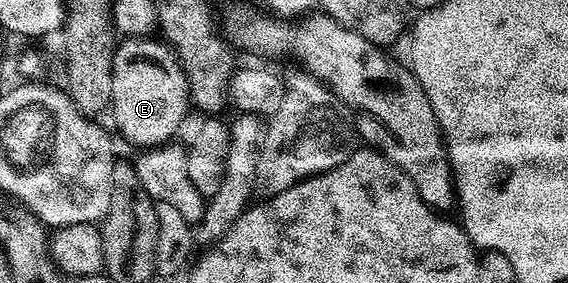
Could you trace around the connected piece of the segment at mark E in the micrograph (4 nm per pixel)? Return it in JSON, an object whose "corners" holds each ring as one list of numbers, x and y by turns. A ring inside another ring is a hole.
{"corners":[[151,37,124,38,116,46,113,57,109,115,115,118,114,130,119,130,138,149,170,144,189,118,187,107,191,103,191,90,187,87,187,75,172,48,153,40]]}

